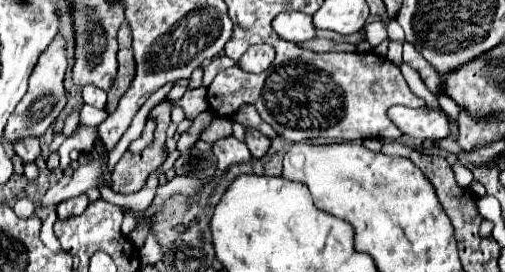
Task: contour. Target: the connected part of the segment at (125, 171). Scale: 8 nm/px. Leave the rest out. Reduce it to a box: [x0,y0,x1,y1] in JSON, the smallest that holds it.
[112,100,170,194]

